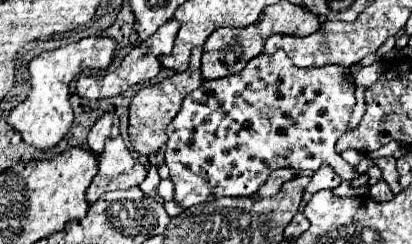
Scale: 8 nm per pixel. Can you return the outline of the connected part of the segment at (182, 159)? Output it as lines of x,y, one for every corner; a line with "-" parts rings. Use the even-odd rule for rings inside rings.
277,51
273,55
259,55
255,57
253,61
249,61
249,65
245,65
245,69
237,75
231,75
231,77
225,77
221,81
203,81
199,89
195,89
193,93
189,93
189,97
185,97
183,101
183,107
179,111
179,115
169,123
169,129
167,129
167,135
169,135
169,141
167,141
167,149
165,149
165,163
169,167
169,179
173,181
175,185
175,203
179,203
183,209
189,209
193,205
199,205
199,203
205,203
205,201
213,201
213,199
219,199
219,197
227,197
227,195
235,195
235,197
245,197
245,195
251,195
251,193
257,193
261,185
265,185
267,177
271,175
271,171
275,169
281,169
281,167
295,167
295,169
309,169
309,171
317,171
323,163
331,165
335,169
337,175
341,175
343,179
347,181
353,181
353,179
359,179
359,173
335,151
335,143
337,139
345,133
347,129
347,123
349,123
349,117
351,117
351,111
353,111
353,105
355,105
355,83
353,83
353,75
349,69
345,67
339,67
339,65
325,65
325,67
317,67
317,69
299,69
293,65
293,61
289,57
285,57
285,53

